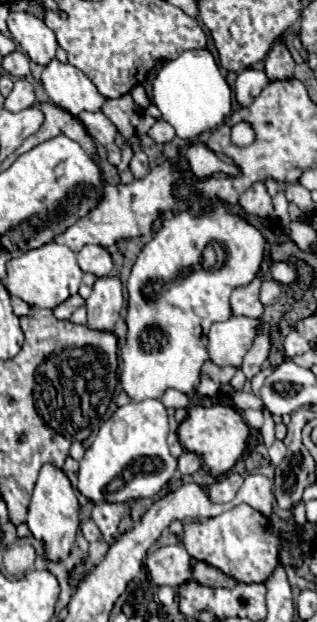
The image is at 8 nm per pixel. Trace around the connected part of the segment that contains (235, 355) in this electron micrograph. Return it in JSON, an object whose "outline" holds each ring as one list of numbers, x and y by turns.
{"outline":[[232,316,226,322,212,324,208,334,208,358,216,366,240,368,244,352,252,346,252,332,256,332,256,320,244,316]]}

